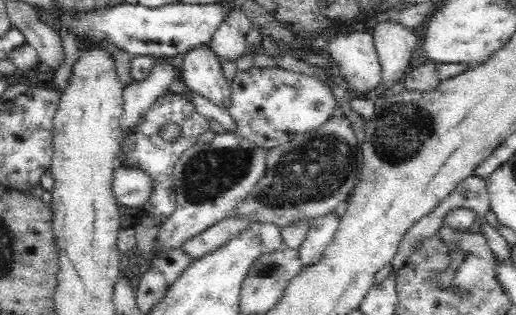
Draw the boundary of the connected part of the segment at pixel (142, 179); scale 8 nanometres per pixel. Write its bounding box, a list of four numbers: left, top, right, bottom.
[113,166,154,207]

